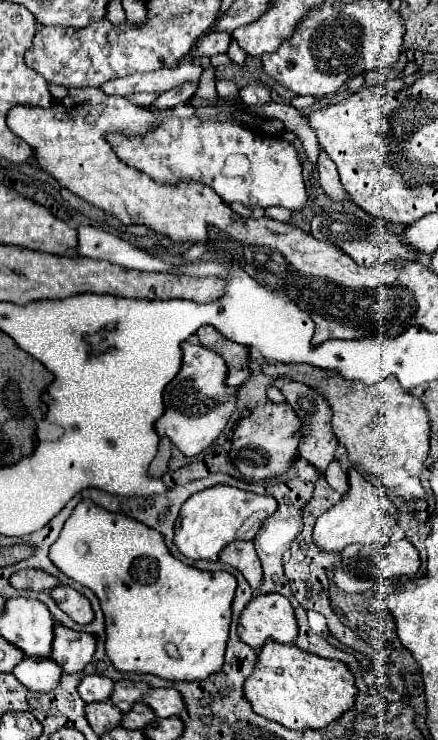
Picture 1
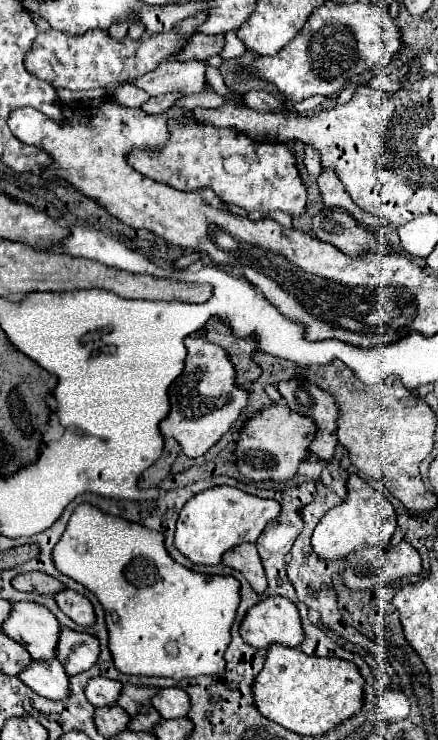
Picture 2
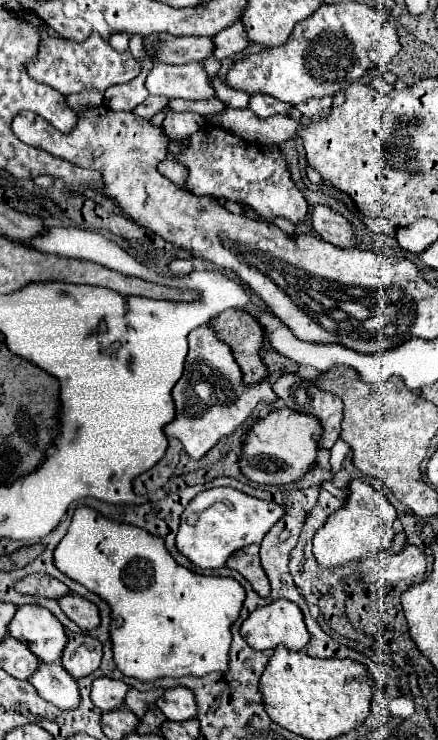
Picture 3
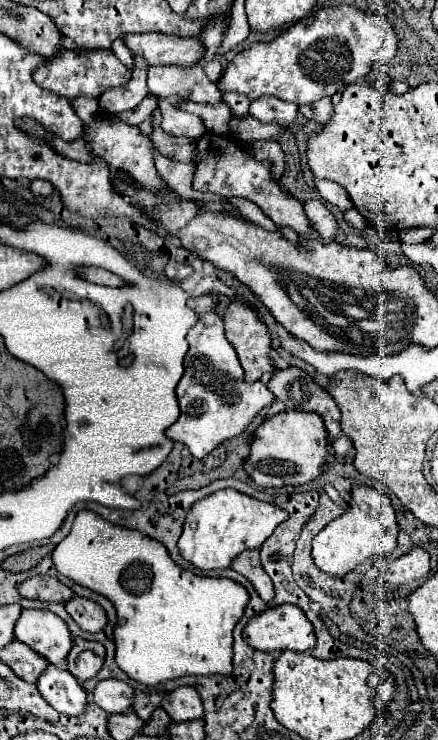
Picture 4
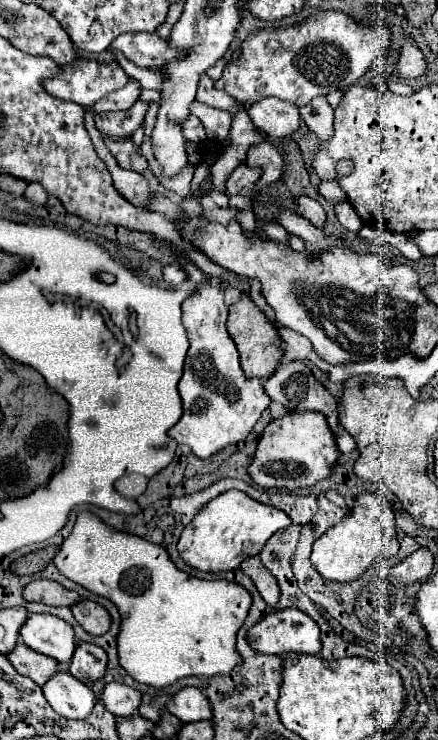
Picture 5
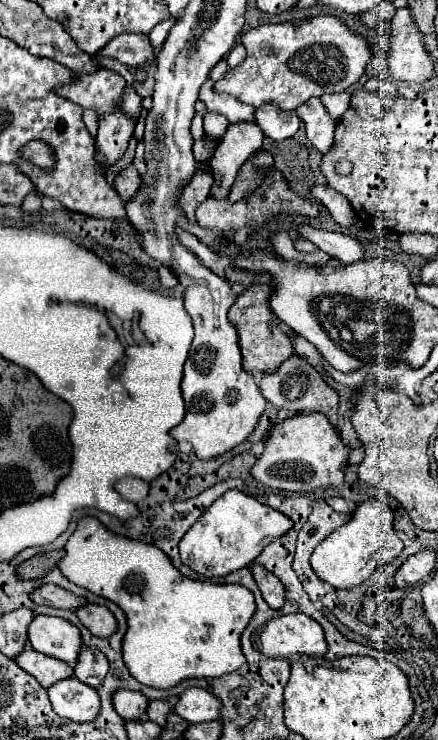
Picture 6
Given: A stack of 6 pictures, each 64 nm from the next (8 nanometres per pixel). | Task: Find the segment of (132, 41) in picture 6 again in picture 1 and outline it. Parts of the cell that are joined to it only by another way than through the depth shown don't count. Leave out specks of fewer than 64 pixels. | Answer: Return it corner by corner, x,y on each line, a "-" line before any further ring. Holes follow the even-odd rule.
212,32
212,34
206,34
202,36
196,46
194,46
194,52
190,52
190,56
216,56
216,54
222,54
228,50
230,46
230,32

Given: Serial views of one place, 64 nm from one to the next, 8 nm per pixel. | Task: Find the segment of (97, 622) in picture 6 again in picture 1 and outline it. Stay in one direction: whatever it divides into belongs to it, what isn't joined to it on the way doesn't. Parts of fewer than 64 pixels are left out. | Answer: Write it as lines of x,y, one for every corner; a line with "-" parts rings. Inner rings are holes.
58,584
56,588
50,590
50,596
58,604
60,610
64,610
74,622
78,624
90,624
94,620
94,612
90,608
90,602
86,596
76,592
74,588
66,584

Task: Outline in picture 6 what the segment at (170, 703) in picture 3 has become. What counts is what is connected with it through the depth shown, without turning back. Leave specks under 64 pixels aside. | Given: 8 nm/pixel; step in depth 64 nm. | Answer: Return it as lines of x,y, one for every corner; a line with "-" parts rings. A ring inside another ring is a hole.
188,688
180,694
180,700
174,706
174,712
184,718
186,722
210,722
218,720
218,710
220,710
218,698
214,698
208,690
204,688

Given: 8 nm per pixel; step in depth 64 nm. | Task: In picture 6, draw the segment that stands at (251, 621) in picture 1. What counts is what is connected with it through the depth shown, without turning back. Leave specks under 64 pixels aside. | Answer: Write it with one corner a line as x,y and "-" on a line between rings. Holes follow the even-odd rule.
300,612
268,620
254,630
250,640
258,652
270,658
290,658
294,654
326,654
322,626

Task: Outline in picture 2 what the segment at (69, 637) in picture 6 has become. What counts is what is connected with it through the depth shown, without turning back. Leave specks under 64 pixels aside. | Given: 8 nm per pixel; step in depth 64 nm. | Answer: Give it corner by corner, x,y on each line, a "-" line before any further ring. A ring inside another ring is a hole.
14,602
8,620
2,624
2,632
24,646
34,660
54,658
58,630
56,616
36,602

